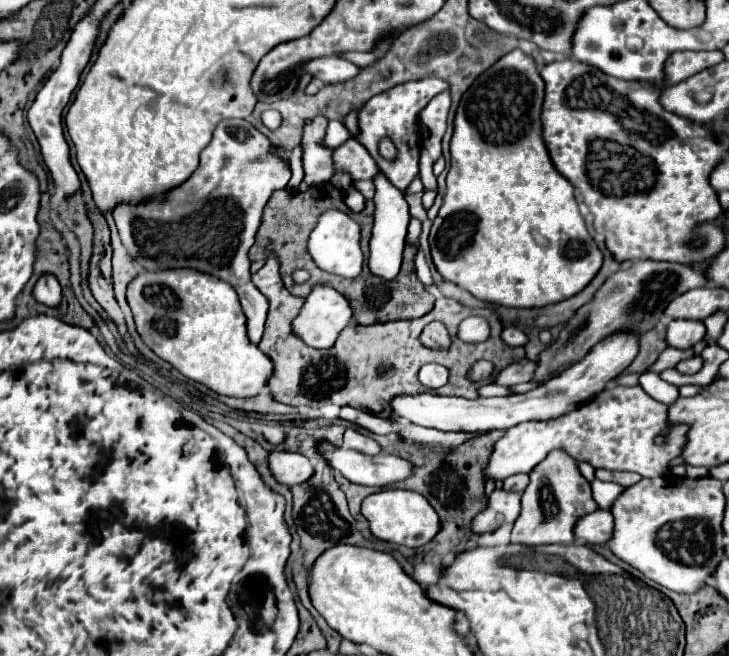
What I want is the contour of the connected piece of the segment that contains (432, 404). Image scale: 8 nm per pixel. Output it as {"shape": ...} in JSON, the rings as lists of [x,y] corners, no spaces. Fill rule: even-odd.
{"shape":[[[616,333],[610,335],[610,339],[600,341],[582,361],[568,367],[568,371],[562,371],[556,379],[550,379],[548,383],[522,393],[522,395],[508,395],[508,397],[476,397],[476,399],[464,399],[464,397],[442,397],[432,393],[420,393],[420,395],[396,395],[390,401],[390,407],[394,411],[394,419],[406,419],[410,423],[432,427],[438,431],[494,431],[494,429],[510,429],[514,425],[520,425],[524,421],[548,421],[566,415],[572,411],[572,407],[578,407],[580,403],[586,403],[588,399],[594,399],[606,385],[616,379],[636,357],[638,353],[638,337],[628,333]]]}

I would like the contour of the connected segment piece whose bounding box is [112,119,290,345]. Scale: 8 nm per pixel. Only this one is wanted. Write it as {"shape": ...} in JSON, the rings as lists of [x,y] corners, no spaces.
{"shape":[[[222,119],[214,129],[212,141],[200,153],[200,167],[194,171],[194,175],[188,177],[188,181],[176,187],[176,191],[168,191],[168,195],[164,195],[164,201],[148,199],[148,203],[140,203],[140,207],[124,203],[124,207],[116,207],[116,211],[112,211],[124,247],[128,249],[130,257],[140,263],[142,269],[158,271],[172,267],[192,267],[230,283],[240,297],[242,311],[246,315],[248,337],[254,345],[260,343],[264,333],[268,301],[250,281],[248,249],[254,243],[264,205],[268,203],[272,191],[284,189],[290,181],[288,165],[284,165],[284,161],[271,150],[272,143],[268,137],[256,131],[246,119]]]}

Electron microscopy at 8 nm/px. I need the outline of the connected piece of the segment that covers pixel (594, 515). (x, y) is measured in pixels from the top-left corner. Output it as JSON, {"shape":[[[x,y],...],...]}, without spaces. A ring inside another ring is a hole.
{"shape":[[[596,509],[588,515],[582,515],[574,525],[576,539],[588,543],[588,545],[604,545],[612,537],[614,519],[610,511]]]}

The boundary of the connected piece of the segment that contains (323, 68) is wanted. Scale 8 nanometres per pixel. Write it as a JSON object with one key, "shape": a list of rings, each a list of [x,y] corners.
{"shape":[[[320,57],[320,59],[310,59],[304,63],[304,71],[310,73],[316,81],[320,83],[336,83],[336,81],[346,81],[352,79],[360,73],[360,69],[344,59],[338,57]]]}

